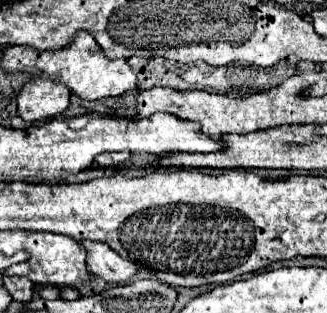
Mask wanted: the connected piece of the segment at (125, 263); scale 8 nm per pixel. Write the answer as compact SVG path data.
M83 240L81 244L85 244L87 248L87 264L91 268L91 272L99 278L103 278L107 284L121 284L131 280L133 276L139 274L139 266L131 260L121 258L115 250L111 250L107 244L101 242L91 242L91 240Z

